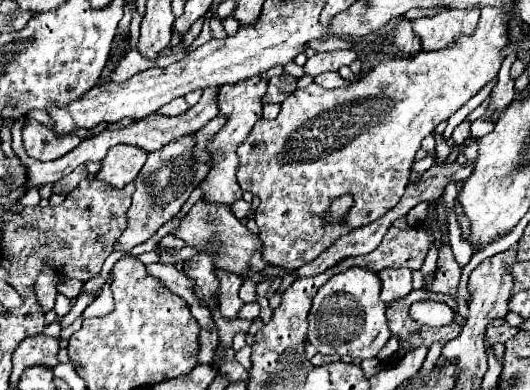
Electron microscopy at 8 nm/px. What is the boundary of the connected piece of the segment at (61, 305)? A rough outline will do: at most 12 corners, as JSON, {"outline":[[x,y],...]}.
{"outline":[[58,293],[54,310],[59,317],[72,308],[72,300]]}

